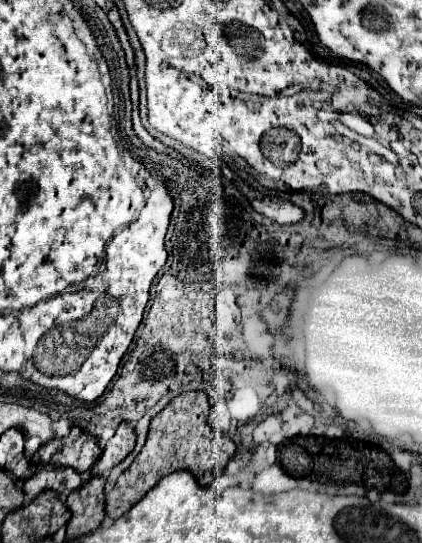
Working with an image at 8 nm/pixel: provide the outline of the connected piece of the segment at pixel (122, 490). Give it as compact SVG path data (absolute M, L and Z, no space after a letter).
M187 391L175 397L171 405L167 405L159 415L151 419L145 447L135 457L131 467L117 479L113 491L105 497L107 513L113 521L125 515L149 489L159 483L161 477L173 471L189 471L203 487L209 487L221 475L221 471L225 471L227 461L235 453L235 443L227 435L221 435L211 429L207 423L207 415L207 395L201 391Z

